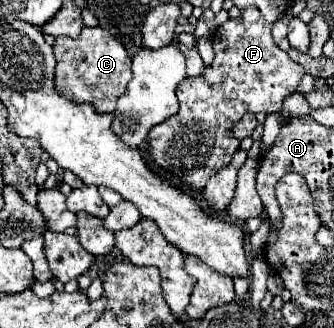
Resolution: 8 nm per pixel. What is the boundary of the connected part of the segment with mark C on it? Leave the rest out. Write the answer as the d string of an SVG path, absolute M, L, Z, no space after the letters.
M83 27L79 39L57 37L53 45L57 59L57 91L75 103L91 103L99 113L113 113L115 101L131 79L131 57L125 47L101 27Z

